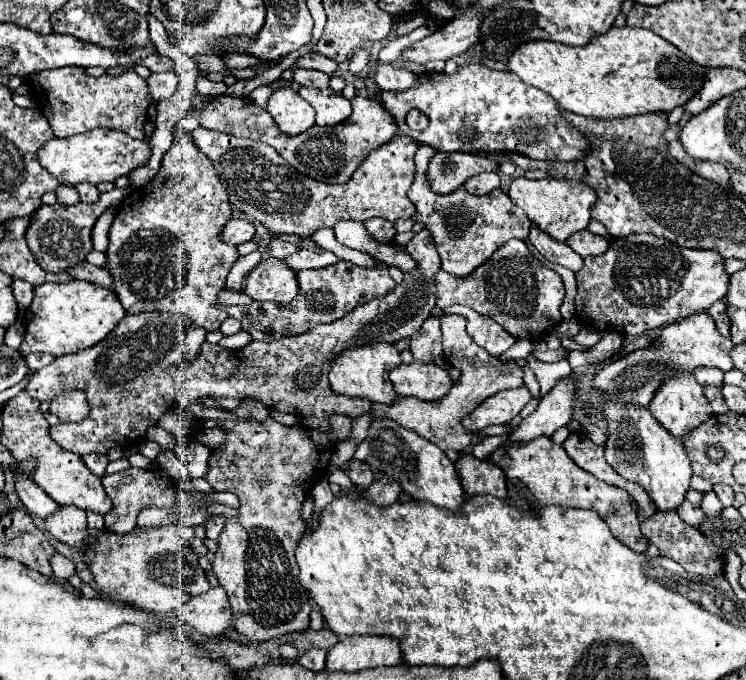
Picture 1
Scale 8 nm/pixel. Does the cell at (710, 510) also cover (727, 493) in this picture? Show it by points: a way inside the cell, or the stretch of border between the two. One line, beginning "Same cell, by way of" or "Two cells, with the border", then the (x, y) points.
Two cells, with the border (713, 490), (716, 493), (718, 500), (720, 500), (720, 502), (723, 504), (723, 507)

